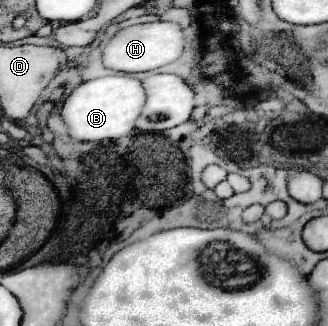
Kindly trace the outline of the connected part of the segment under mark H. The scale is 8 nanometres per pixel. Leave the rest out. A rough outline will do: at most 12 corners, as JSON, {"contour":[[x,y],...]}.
{"contour":[[138,24],[104,48],[104,66],[148,72],[176,62],[180,24]]}

